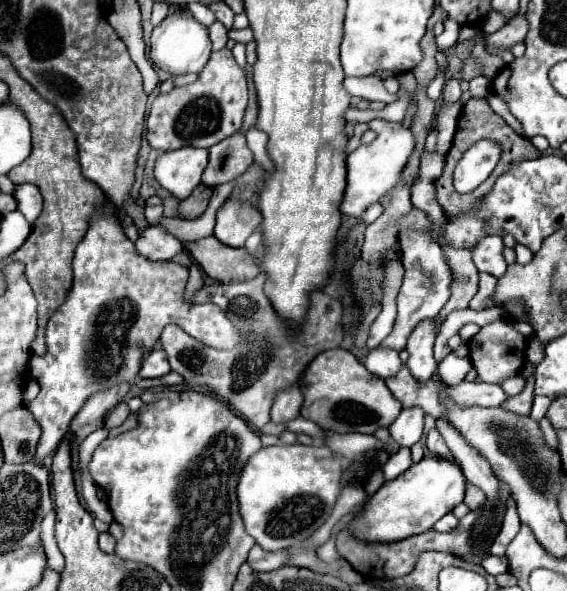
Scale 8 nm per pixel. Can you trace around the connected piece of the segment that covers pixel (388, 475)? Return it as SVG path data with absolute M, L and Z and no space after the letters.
M399 448L395 454L389 456L387 464L383 466L385 480L393 480L399 474L403 474L411 466L411 450L409 448Z

